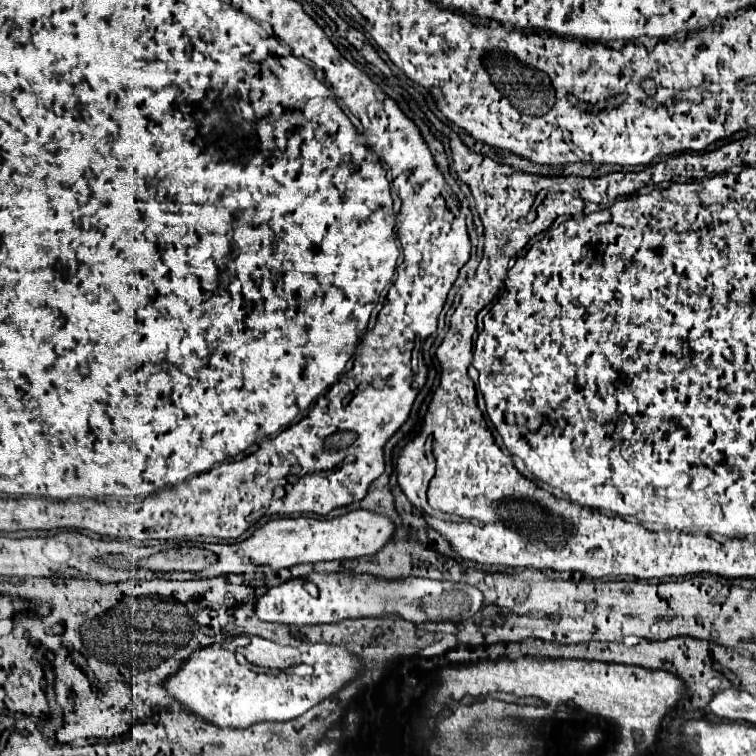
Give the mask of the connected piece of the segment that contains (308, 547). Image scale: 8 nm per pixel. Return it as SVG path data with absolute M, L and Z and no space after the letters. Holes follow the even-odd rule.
M352 510L344 516L336 518L312 518L307 516L277 518L260 526L250 538L238 544L206 544L208 550L218 554L218 562L202 572L192 574L194 580L202 578L218 578L224 574L238 574L242 560L250 558L256 566L270 566L270 570L290 568L302 562L322 562L322 560L354 560L360 556L376 554L392 536L394 524L370 510ZM238 566L238 568L236 568Z

